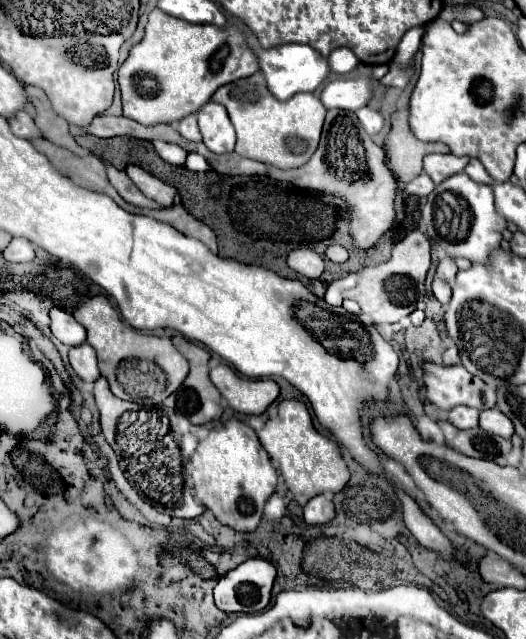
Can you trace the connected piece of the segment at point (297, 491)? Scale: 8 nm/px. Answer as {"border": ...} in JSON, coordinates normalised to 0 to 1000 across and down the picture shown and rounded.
{"border":[[[551,624],[536,628],[529,634],[529,649],[510,656],[502,671],[490,674],[490,684],[498,696],[506,700],[517,721],[525,721],[525,731],[532,734],[548,765],[555,768],[559,781],[578,793],[593,778],[608,772],[643,772],[658,762],[665,750],[665,737],[650,718],[646,700],[639,690],[608,681],[597,665],[593,653],[578,631]]]}

